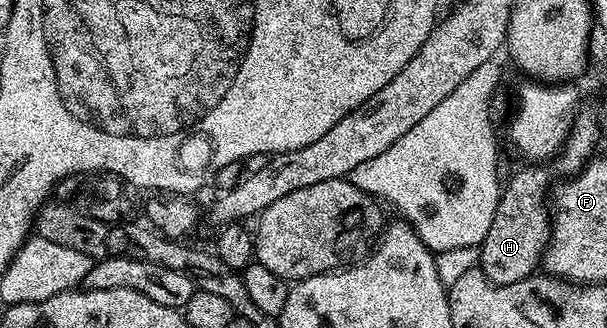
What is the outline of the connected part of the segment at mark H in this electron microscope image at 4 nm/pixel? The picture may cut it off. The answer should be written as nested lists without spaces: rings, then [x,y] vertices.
[[[527,165],[504,184],[497,213],[480,243],[478,268],[493,284],[513,284],[534,274],[551,235],[550,212],[546,197],[553,179],[543,165]]]

